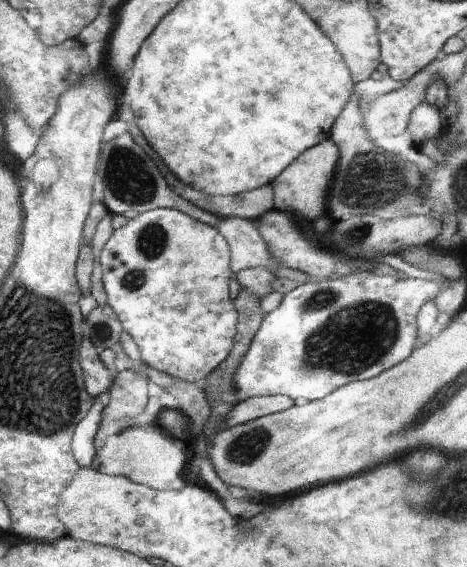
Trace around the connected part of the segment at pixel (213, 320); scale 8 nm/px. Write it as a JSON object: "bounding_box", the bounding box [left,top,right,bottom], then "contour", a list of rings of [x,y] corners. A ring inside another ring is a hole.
{"bounding_box":[100,207,238,384],"contour":[[[160,207],[138,214],[136,217],[129,219],[129,221],[122,226],[113,230],[114,234],[110,236],[110,240],[104,244],[102,252],[100,253],[100,264],[103,272],[103,286],[107,296],[107,302],[112,307],[112,310],[118,316],[123,330],[133,336],[136,346],[140,351],[142,362],[146,362],[148,366],[152,366],[158,372],[166,372],[170,376],[176,376],[180,380],[187,380],[201,384],[213,370],[216,370],[232,352],[234,346],[234,336],[236,336],[236,325],[238,324],[238,314],[230,298],[229,281],[231,274],[235,274],[230,270],[230,248],[228,242],[216,227],[210,226],[206,223],[194,220],[187,214],[176,209]]]}

